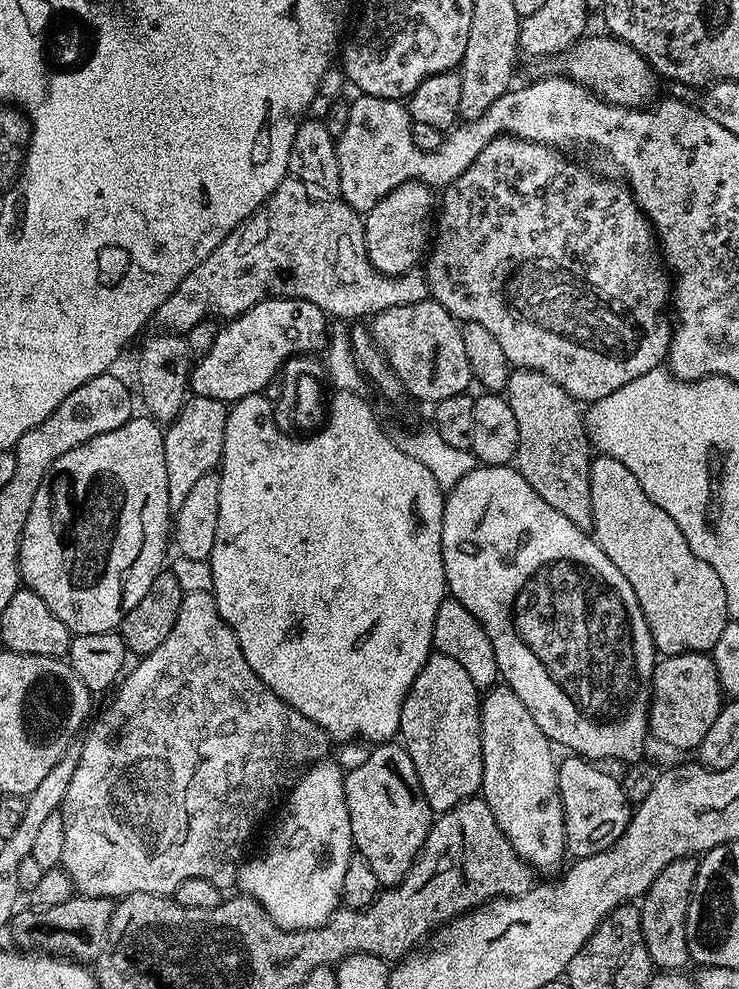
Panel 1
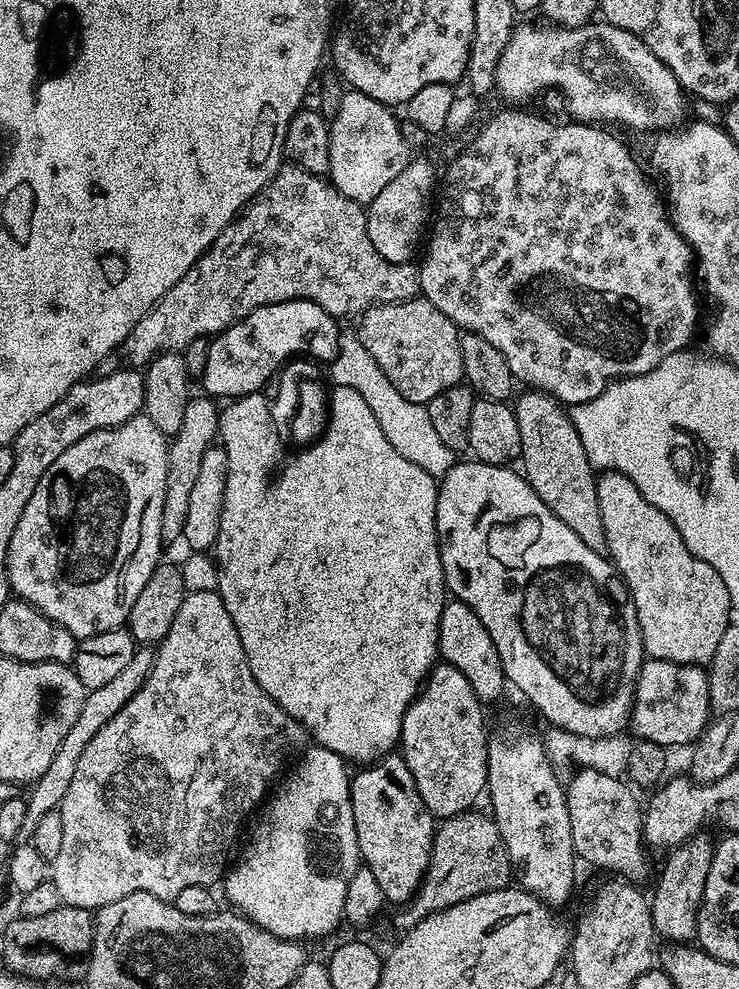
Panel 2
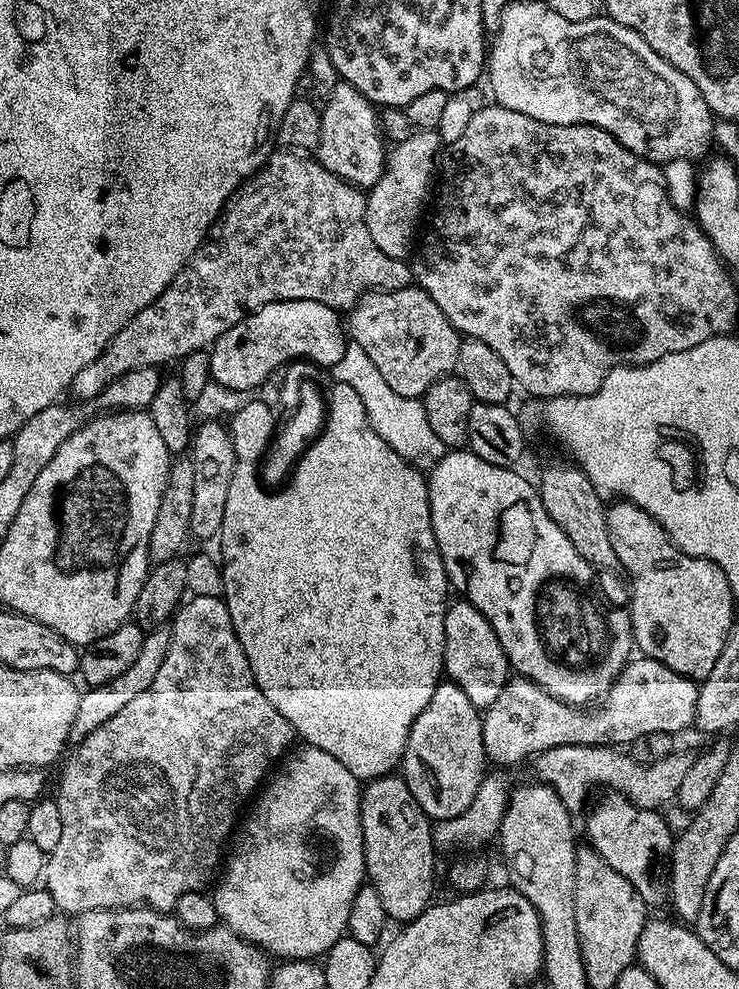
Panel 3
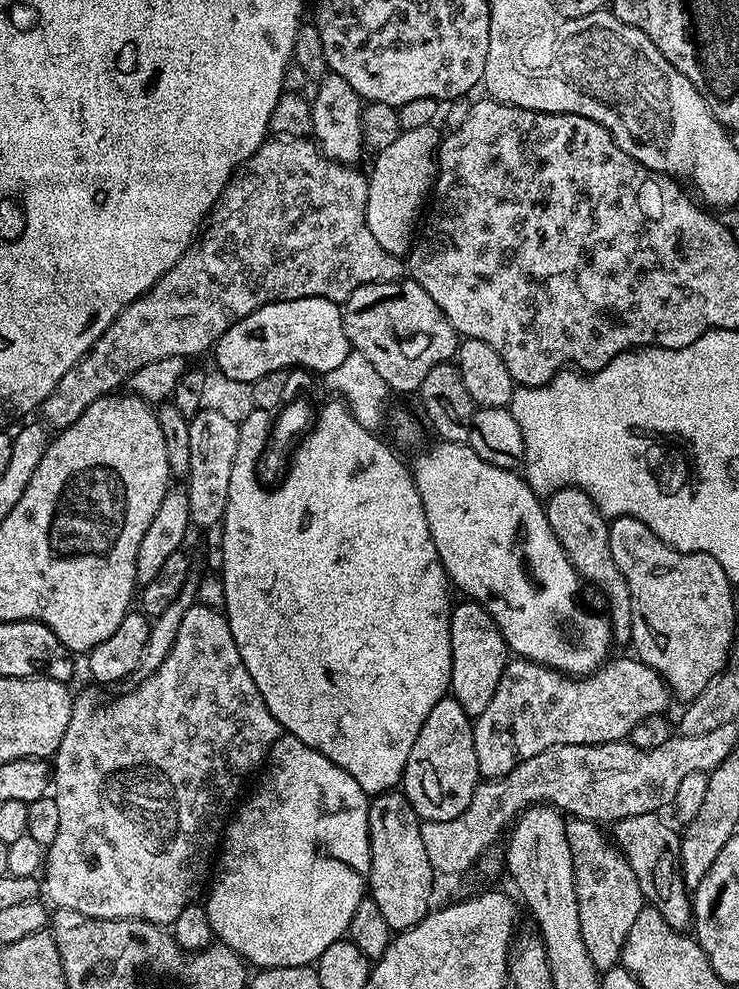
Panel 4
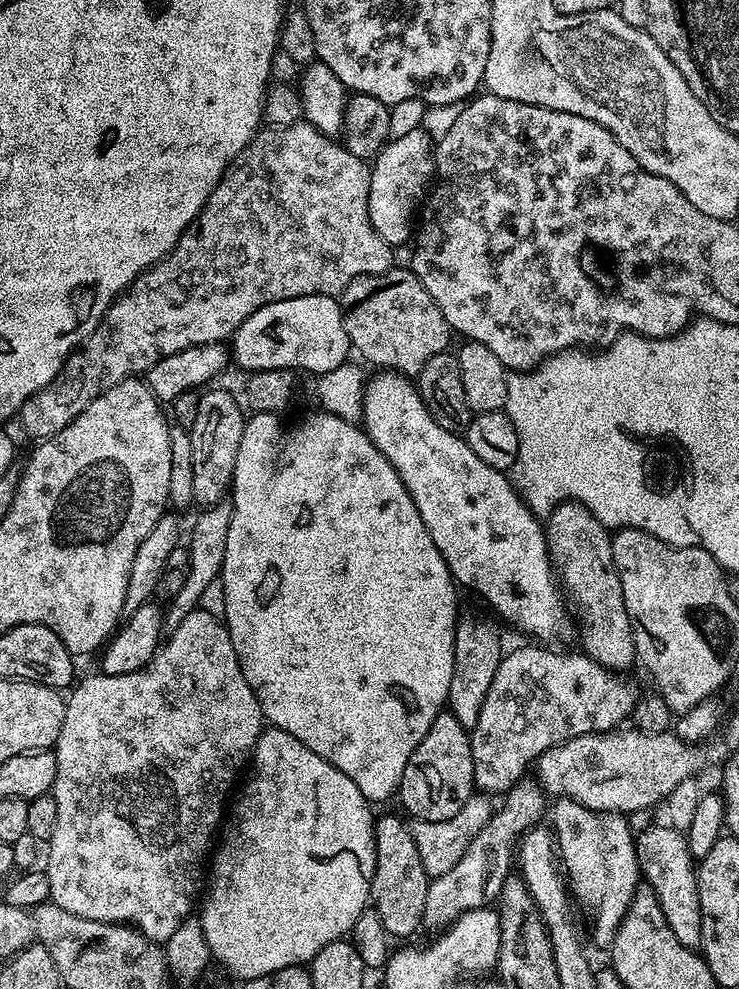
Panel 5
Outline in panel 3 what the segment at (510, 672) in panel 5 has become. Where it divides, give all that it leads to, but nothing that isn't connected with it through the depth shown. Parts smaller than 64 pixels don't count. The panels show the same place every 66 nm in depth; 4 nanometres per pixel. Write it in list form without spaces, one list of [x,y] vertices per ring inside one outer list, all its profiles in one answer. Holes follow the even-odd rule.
[[[641,655],[640,660],[636,659],[629,659],[620,672],[620,677],[612,684],[611,690],[595,706],[567,704],[554,698],[545,688],[533,684],[530,680],[509,679],[502,694],[498,694],[497,700],[494,701],[494,706],[483,709],[482,712],[482,742],[489,761],[493,765],[520,764],[523,760],[531,761],[540,753],[563,744],[629,746],[642,735],[655,732],[679,734],[678,732],[684,732],[687,728],[691,729],[696,722],[696,707],[700,693],[697,681],[670,670],[670,666],[649,656]]]

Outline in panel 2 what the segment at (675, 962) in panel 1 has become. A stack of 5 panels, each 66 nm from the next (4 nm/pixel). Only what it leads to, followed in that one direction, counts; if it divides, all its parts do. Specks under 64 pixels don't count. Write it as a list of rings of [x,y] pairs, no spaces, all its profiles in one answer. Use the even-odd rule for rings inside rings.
[[[697,834],[671,849],[660,868],[660,877],[656,880],[656,889],[650,892],[652,910],[652,931],[664,942],[673,945],[691,941],[696,935],[698,910],[702,902],[702,890],[706,890],[706,874],[710,874],[710,858],[714,858],[716,849],[713,837]]]

